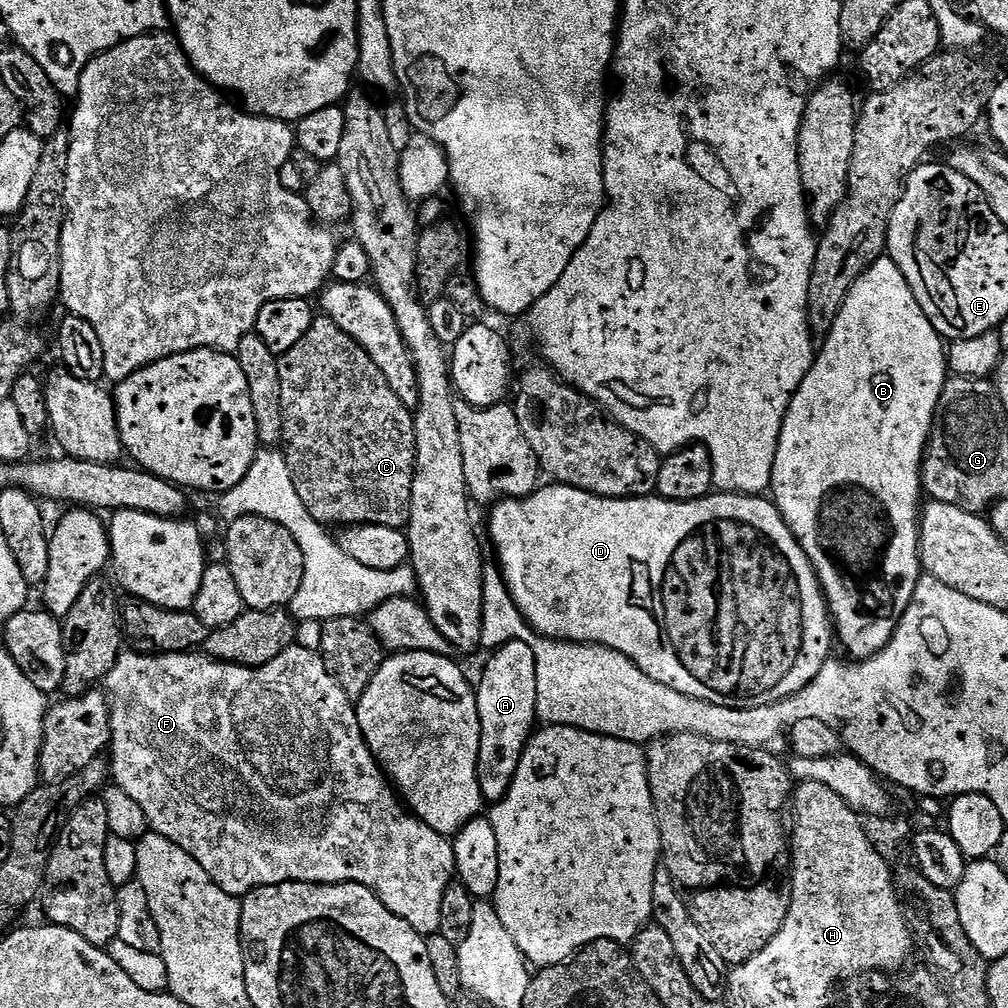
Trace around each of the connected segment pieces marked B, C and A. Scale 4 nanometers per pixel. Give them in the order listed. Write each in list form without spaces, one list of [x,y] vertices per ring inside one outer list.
[[[891,258],[875,260],[865,272],[857,278],[846,302],[842,306],[842,314],[834,322],[827,336],[823,337],[821,346],[815,353],[812,368],[802,378],[802,386],[794,394],[788,407],[788,413],[782,426],[782,434],[778,438],[778,450],[772,467],[771,499],[782,514],[786,526],[794,534],[820,583],[820,590],[828,604],[828,614],[832,617],[834,636],[849,652],[853,661],[868,660],[881,652],[890,642],[902,614],[910,606],[914,598],[914,590],[918,586],[922,569],[920,567],[920,517],[922,515],[922,465],[924,451],[928,448],[928,435],[932,433],[932,425],[936,419],[936,407],[944,389],[944,381],[949,379],[948,361],[946,359],[945,341],[934,330],[930,318],[918,306],[918,298],[914,298],[914,290],[906,282],[902,270]]]
[[[317,318],[310,330],[306,330],[304,337],[285,356],[279,357],[278,377],[281,379],[281,414],[282,430],[284,437],[282,441],[283,451],[288,458],[288,465],[292,471],[292,481],[298,490],[298,498],[306,506],[306,510],[319,524],[333,526],[355,526],[357,524],[377,524],[378,526],[390,526],[391,528],[403,529],[410,518],[412,509],[412,483],[416,473],[416,418],[413,409],[407,408],[390,390],[390,382],[386,382],[382,370],[374,366],[370,354],[350,338],[350,334],[342,331],[333,320]]]
[[[512,640],[491,653],[484,664],[484,677],[475,685],[480,719],[480,749],[476,777],[485,801],[499,802],[510,790],[524,745],[537,727],[538,674],[534,650],[526,642]]]

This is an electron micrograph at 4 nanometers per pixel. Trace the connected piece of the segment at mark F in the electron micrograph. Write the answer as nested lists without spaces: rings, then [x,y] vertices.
[[[299,646],[287,648],[282,654],[278,654],[278,658],[274,658],[274,662],[270,662],[261,668],[243,668],[237,664],[223,664],[220,660],[213,660],[207,654],[193,654],[190,652],[161,652],[159,654],[149,654],[146,652],[133,652],[131,650],[121,651],[120,660],[114,666],[114,670],[110,670],[110,674],[102,681],[103,691],[106,693],[109,704],[112,705],[112,743],[110,745],[110,776],[114,781],[115,787],[120,788],[126,794],[130,794],[130,798],[134,798],[134,802],[138,802],[138,806],[142,806],[142,810],[148,819],[148,827],[153,832],[157,832],[159,836],[164,836],[170,842],[174,842],[182,850],[186,850],[186,854],[190,854],[202,866],[202,870],[206,870],[206,874],[210,874],[210,878],[221,888],[226,890],[226,894],[243,898],[248,893],[253,892],[255,888],[265,888],[266,886],[274,886],[275,884],[361,884],[381,900],[391,912],[398,918],[402,918],[406,922],[410,922],[410,926],[418,935],[425,938],[437,935],[440,931],[440,919],[442,918],[442,894],[446,894],[446,890],[454,883],[456,876],[456,859],[454,858],[454,850],[452,849],[452,840],[449,837],[438,834],[434,830],[430,830],[430,826],[426,826],[426,822],[422,822],[415,814],[409,814],[405,805],[402,803],[401,797],[394,791],[393,785],[387,776],[384,775],[376,759],[372,756],[368,744],[364,741],[364,735],[360,729],[360,723],[356,717],[354,701],[346,694],[346,690],[342,690],[342,686],[338,686],[338,682],[326,670],[324,658],[319,652],[311,652]]]

